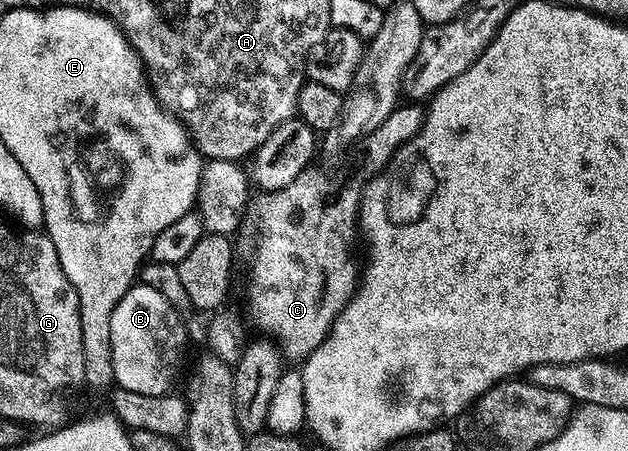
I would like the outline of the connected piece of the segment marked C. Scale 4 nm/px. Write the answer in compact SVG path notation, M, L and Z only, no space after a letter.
M405 104L395 106L394 111L392 111L376 129L372 132L368 132L368 136L364 136L350 147L348 153L345 155L345 158L347 157L346 167L318 166L319 164L308 165L296 176L296 180L292 180L292 184L288 184L279 190L267 190L259 193L257 196L251 197L250 201L246 203L246 213L240 225L240 234L243 234L242 242L244 245L254 246L254 251L250 254L250 279L246 282L246 306L250 309L250 318L254 321L255 328L263 330L263 332L266 333L263 335L276 343L282 358L285 359L287 363L305 363L310 354L316 352L316 348L320 348L320 344L329 336L330 329L334 326L334 319L337 318L338 313L342 311L343 307L350 301L351 295L354 294L356 285L360 280L360 270L357 265L354 267L354 262L350 259L350 233L352 233L353 230L355 233L356 230L358 203L362 201L363 185L367 180L381 174L399 148L408 140L412 140L412 136L418 134L418 131L422 127L422 119L424 117L423 107L418 104L406 105L410 106L405 106Z

